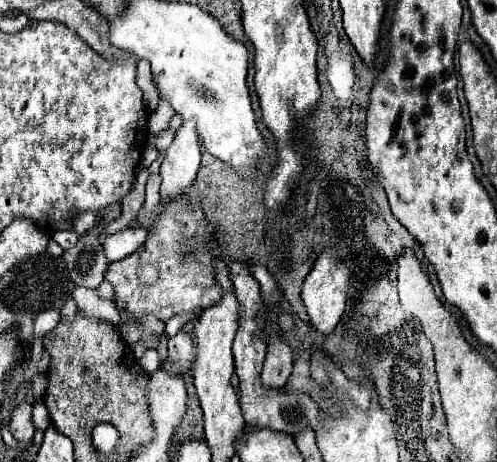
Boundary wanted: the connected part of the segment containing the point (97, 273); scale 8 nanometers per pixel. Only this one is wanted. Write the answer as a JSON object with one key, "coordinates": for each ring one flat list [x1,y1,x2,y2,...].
{"coordinates":[[100,228,88,232,82,240,76,242,76,246,66,250,62,256,72,280,78,286,90,290,96,290,102,284,104,272,108,268,108,260,104,256,98,236,100,236]]}

